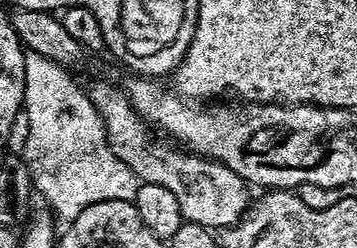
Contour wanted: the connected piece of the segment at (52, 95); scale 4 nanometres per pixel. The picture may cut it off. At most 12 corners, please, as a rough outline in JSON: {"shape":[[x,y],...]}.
{"shape":[[27,69],[20,157],[63,220],[140,185],[69,69]]}

